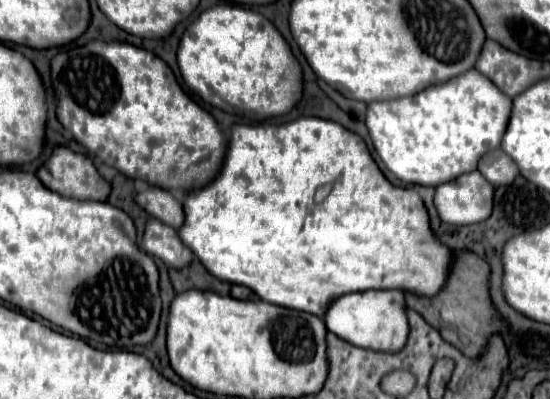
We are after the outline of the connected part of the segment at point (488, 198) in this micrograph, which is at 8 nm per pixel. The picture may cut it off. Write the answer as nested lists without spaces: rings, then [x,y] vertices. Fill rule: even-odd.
[[[480,171],[460,175],[458,179],[438,185],[434,197],[438,215],[450,225],[472,225],[486,221],[494,207],[494,187]]]

